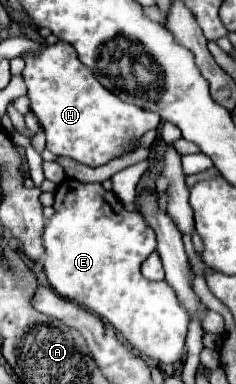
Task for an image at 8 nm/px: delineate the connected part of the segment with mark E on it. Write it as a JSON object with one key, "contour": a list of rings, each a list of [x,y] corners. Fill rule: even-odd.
{"contour":[[[65,179],[57,185],[57,191],[55,191],[55,213],[53,217],[47,221],[45,225],[45,231],[43,231],[43,245],[45,245],[45,273],[47,273],[47,279],[51,283],[51,287],[63,297],[63,299],[69,299],[69,301],[75,301],[77,305],[85,307],[87,311],[99,315],[101,319],[105,319],[107,323],[111,323],[117,333],[123,335],[125,343],[131,345],[135,351],[139,351],[141,357],[145,359],[151,359],[151,361],[157,361],[161,365],[171,365],[171,363],[179,363],[181,357],[183,357],[183,345],[185,345],[185,335],[187,335],[187,325],[189,325],[189,313],[183,309],[183,305],[179,303],[177,299],[177,293],[173,291],[173,287],[169,287],[165,281],[161,283],[155,283],[155,281],[149,281],[141,275],[141,263],[155,251],[157,247],[157,241],[155,241],[155,233],[153,229],[149,229],[149,225],[145,223],[145,219],[137,213],[137,211],[127,211],[123,207],[123,203],[115,197],[113,191],[107,191],[101,183],[81,183],[77,179]]]}

